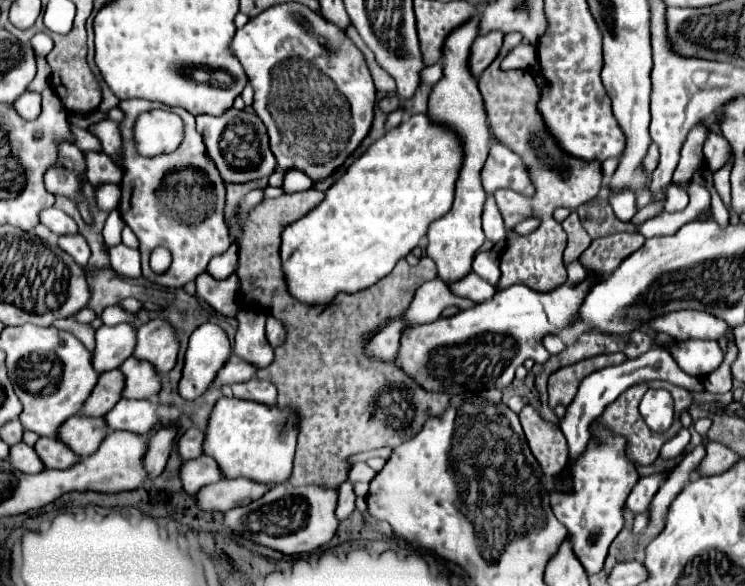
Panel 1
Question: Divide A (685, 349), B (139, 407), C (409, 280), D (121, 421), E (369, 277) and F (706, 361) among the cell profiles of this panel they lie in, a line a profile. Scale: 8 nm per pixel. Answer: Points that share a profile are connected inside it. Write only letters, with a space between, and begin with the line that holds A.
A F
B D
C
E

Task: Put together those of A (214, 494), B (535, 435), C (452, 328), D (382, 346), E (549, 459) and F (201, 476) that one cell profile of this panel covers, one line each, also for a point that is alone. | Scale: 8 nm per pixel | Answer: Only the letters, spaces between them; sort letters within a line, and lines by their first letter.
A
B E
C
D
F

